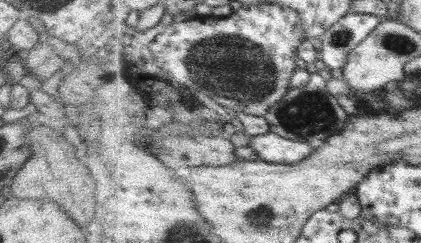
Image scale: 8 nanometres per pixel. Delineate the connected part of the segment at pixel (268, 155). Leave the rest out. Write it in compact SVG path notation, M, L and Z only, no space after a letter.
M277 133L253 136L252 148L259 159L268 163L293 164L307 159L317 150L307 141L286 139Z

